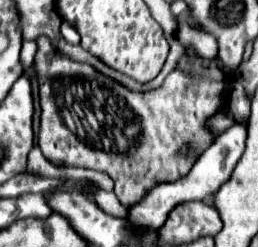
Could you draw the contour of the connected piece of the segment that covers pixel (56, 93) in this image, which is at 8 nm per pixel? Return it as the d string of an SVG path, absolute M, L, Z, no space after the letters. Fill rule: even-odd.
M38 38L36 52L36 70L40 84L40 150L56 166L78 166L102 170L114 180L114 194L118 196L124 208L134 206L142 194L146 194L156 182L174 182L190 172L200 154L216 140L216 134L210 134L206 126L208 118L222 111L227 105L232 80L196 80L192 74L174 70L158 90L132 92L120 86L116 80L106 78L104 74L92 70L88 64L70 60L66 54L60 54L48 38ZM188 142L188 156L182 154L184 144Z

